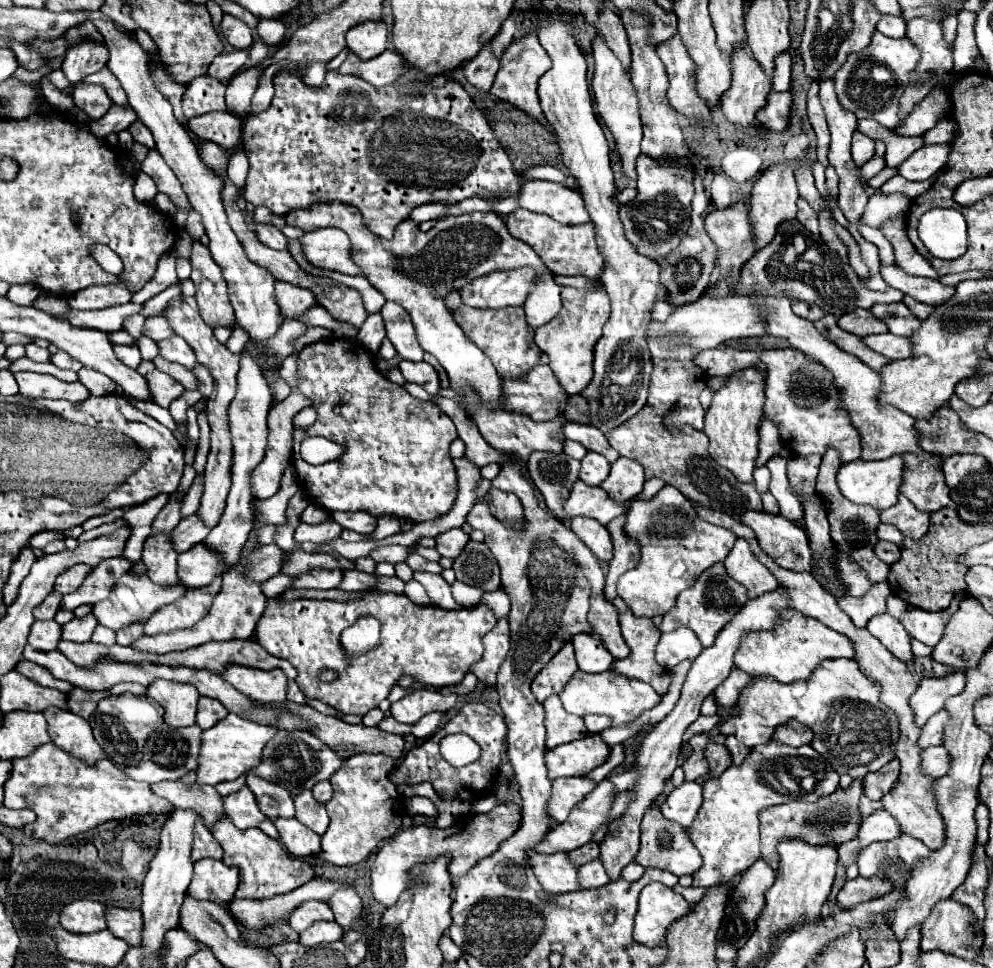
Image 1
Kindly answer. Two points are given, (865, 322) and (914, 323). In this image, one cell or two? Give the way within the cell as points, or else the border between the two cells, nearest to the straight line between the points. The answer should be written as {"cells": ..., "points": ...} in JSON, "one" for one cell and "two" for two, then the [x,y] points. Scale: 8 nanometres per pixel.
{"cells":"two","points":[[869,310],[872,311],[872,314],[878,320],[881,320],[882,322],[884,322],[884,324],[886,324],[886,326],[888,327],[888,331]]}

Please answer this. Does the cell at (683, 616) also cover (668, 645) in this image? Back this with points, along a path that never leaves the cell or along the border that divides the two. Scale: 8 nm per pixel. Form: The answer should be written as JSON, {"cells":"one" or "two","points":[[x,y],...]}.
{"cells":"two","points":[[661,633],[666,633],[668,630],[678,629],[679,627],[690,628],[690,630],[693,630],[696,633],[697,639],[700,640],[703,647]]}

